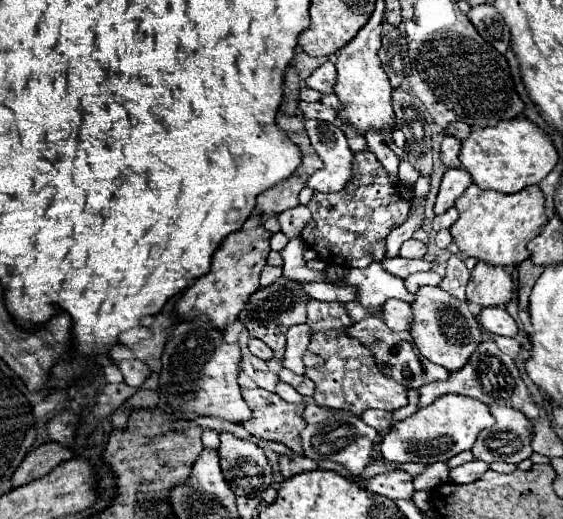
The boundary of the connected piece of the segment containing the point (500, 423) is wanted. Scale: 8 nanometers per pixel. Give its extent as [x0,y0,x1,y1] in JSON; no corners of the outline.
[471,405,533,463]

